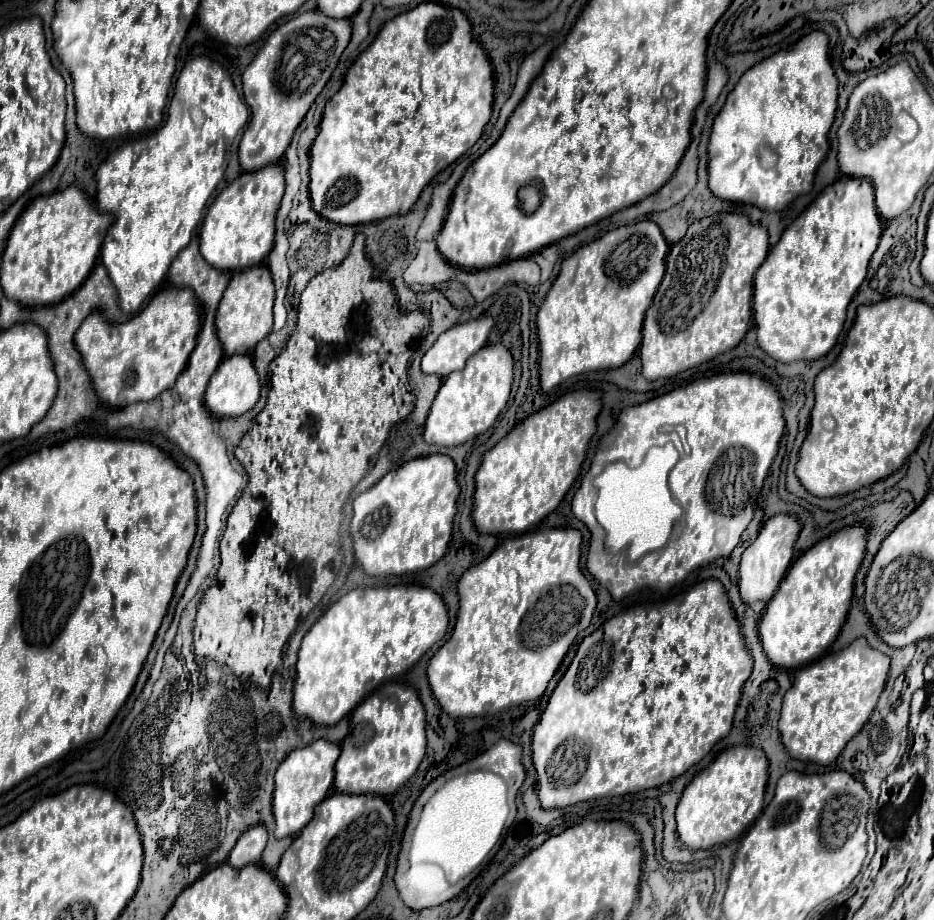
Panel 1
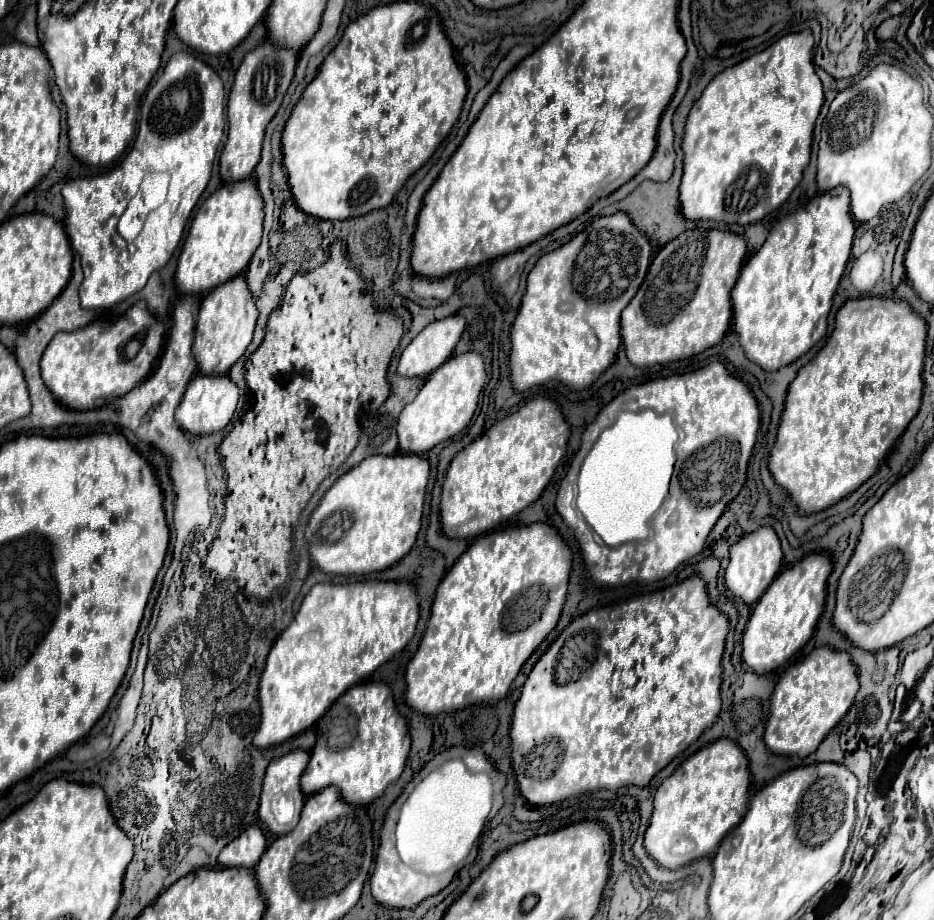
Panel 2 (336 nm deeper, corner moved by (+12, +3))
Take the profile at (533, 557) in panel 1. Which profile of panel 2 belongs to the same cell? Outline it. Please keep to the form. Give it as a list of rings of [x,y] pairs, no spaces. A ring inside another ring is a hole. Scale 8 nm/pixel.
[[[547,524],[492,530],[478,536],[437,586],[427,630],[405,668],[407,704],[425,716],[435,716],[477,702],[505,698],[521,666],[555,628],[565,604],[569,572],[571,550]]]

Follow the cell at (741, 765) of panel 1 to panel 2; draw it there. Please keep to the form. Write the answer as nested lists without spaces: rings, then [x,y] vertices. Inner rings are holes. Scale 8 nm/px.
[[[729,738],[715,740],[687,758],[655,792],[655,810],[645,832],[649,856],[667,870],[677,870],[711,854],[747,810],[749,768],[743,750]]]

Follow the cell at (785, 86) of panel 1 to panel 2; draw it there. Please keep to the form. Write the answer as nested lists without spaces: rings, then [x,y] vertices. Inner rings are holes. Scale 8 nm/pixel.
[[[791,32],[763,52],[717,74],[687,114],[683,128],[683,178],[679,204],[687,220],[753,224],[777,210],[795,190],[809,164],[813,126],[823,104],[823,84],[813,66],[811,32]]]

